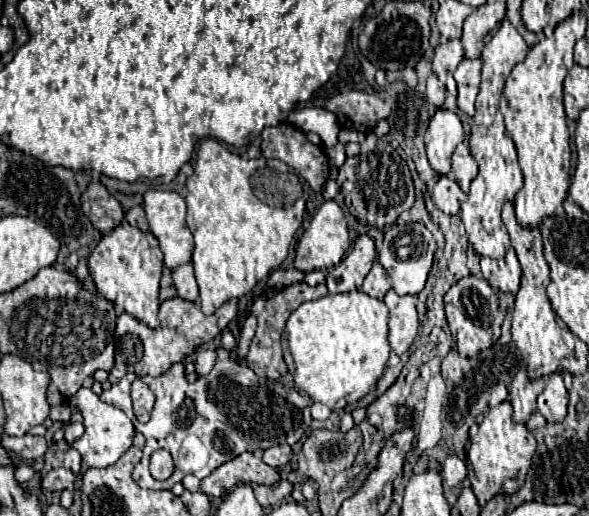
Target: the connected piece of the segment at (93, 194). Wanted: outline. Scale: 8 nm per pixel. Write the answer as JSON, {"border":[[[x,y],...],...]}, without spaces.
{"border":[[[102,182],[88,184],[86,192],[82,194],[82,212],[102,234],[110,232],[124,220],[124,210],[120,202],[108,192]]]}

